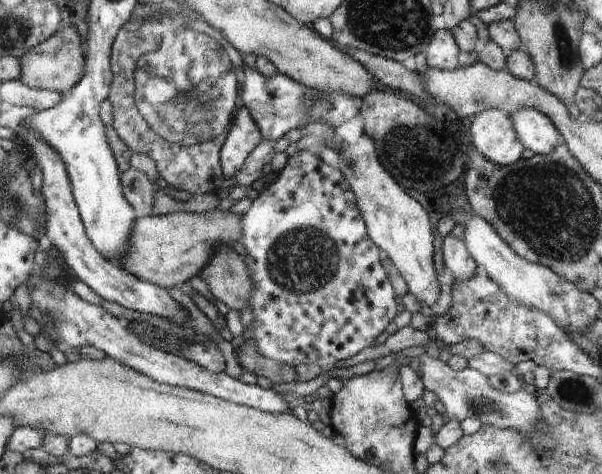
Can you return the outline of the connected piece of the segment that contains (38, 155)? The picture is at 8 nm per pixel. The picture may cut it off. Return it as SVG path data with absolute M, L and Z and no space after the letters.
M25 119L18 126L16 133L20 133L22 140L30 145L32 156L45 170L43 195L47 200L49 210L47 245L57 248L63 254L66 264L70 265L78 277L89 287L92 287L102 298L117 302L120 306L127 309L144 314L158 315L170 322L176 323L178 326L186 324L188 310L185 310L183 306L172 299L172 295L170 295L166 288L132 276L124 268L116 265L112 260L105 258L98 250L98 247L96 247L92 239L88 236L86 227L84 226L65 162L47 142L44 142L31 130L24 132L24 128Z

